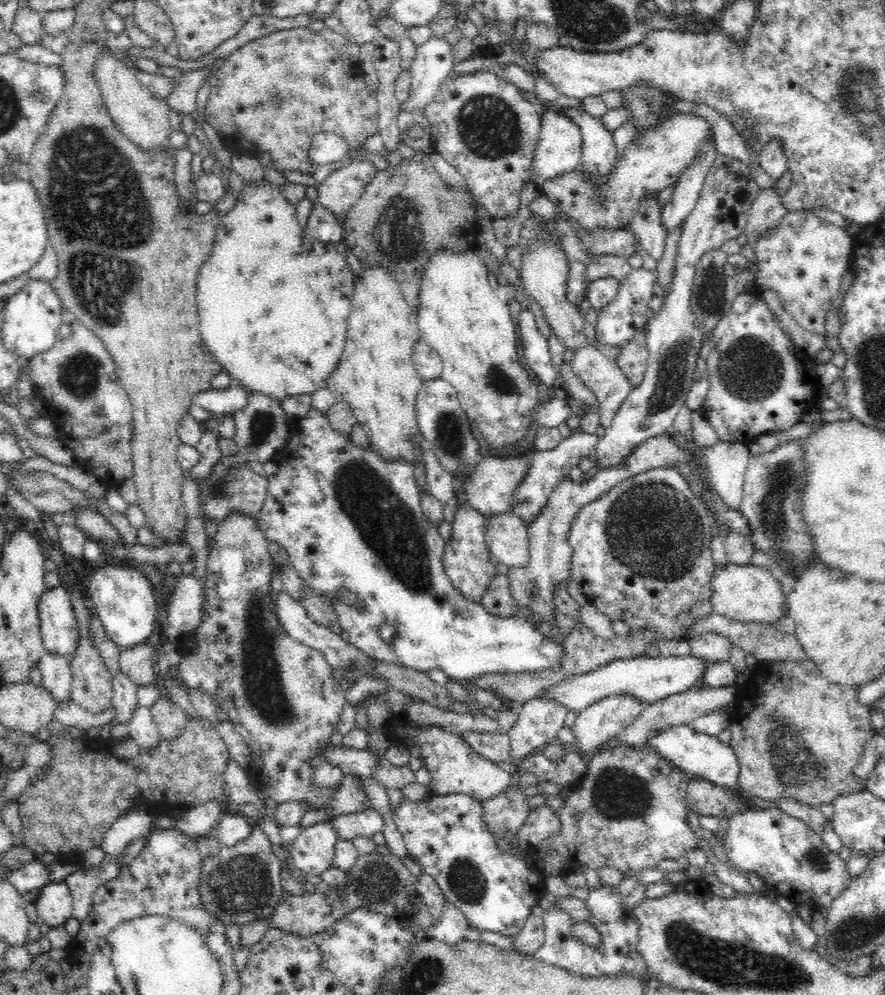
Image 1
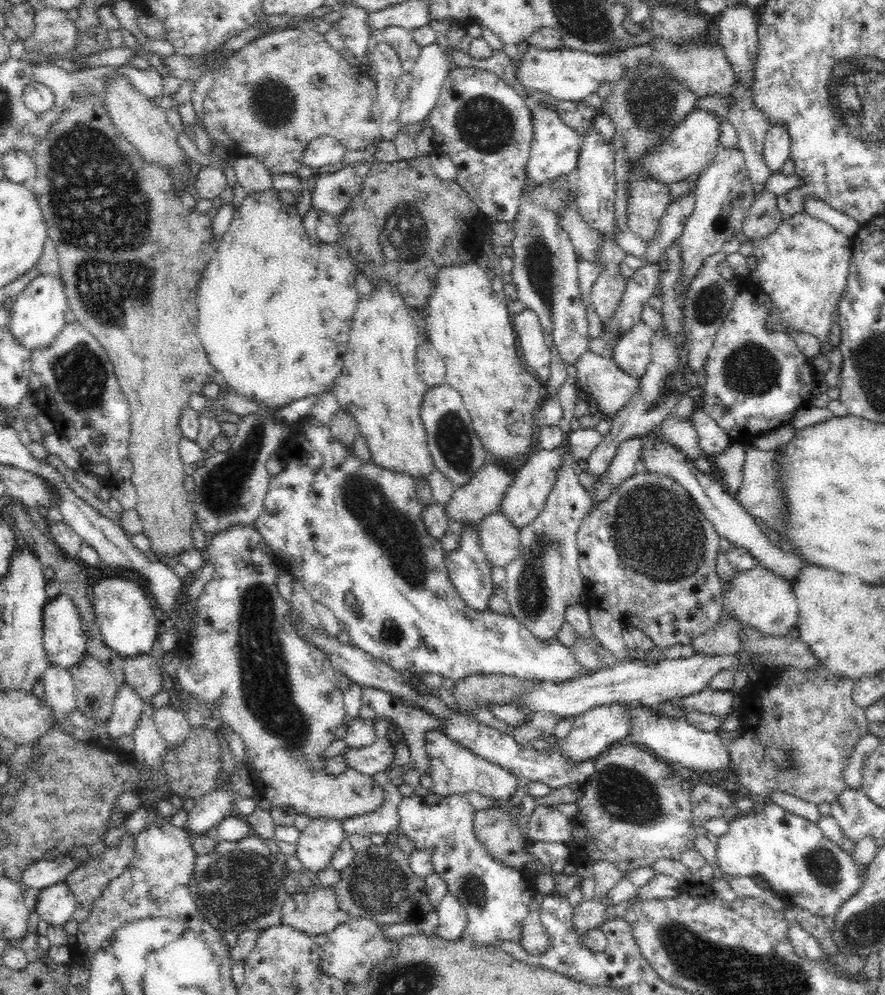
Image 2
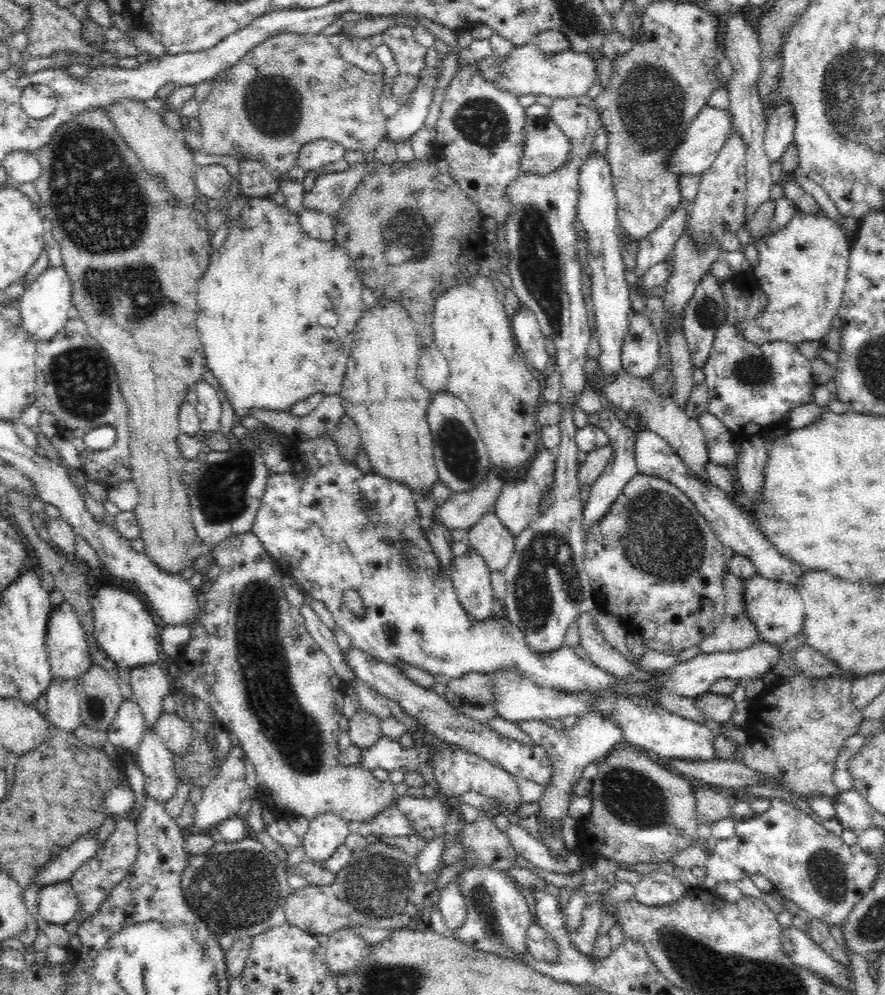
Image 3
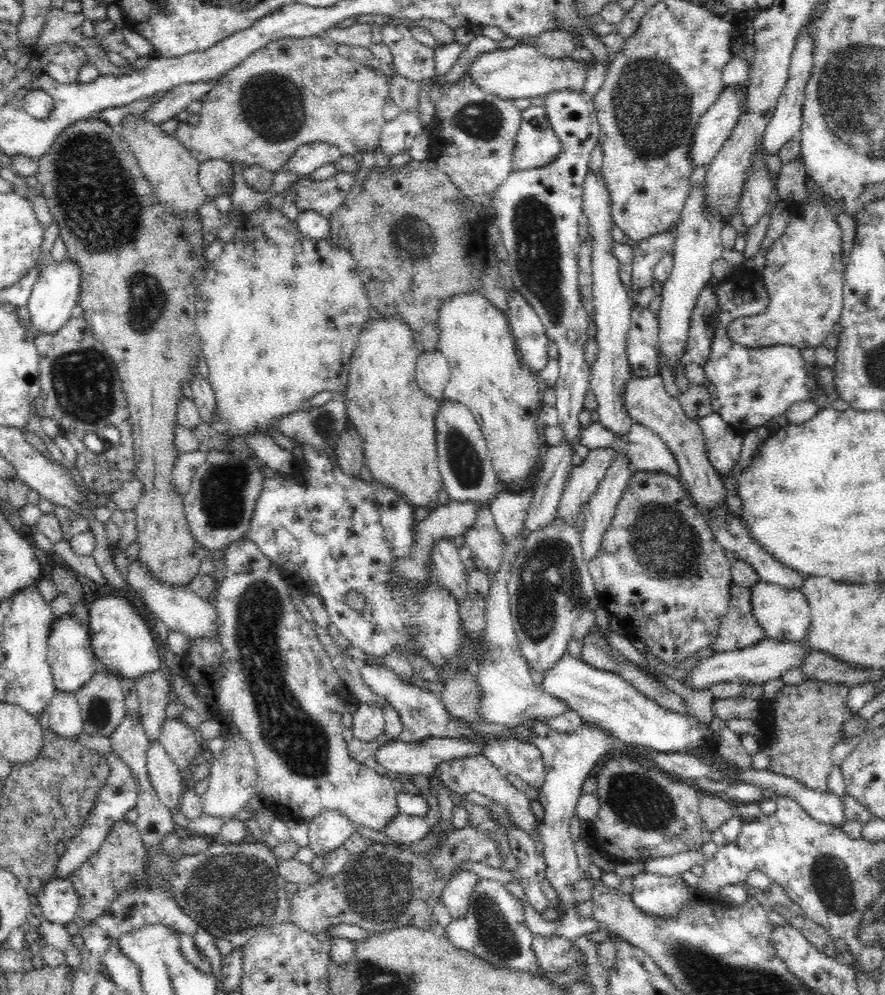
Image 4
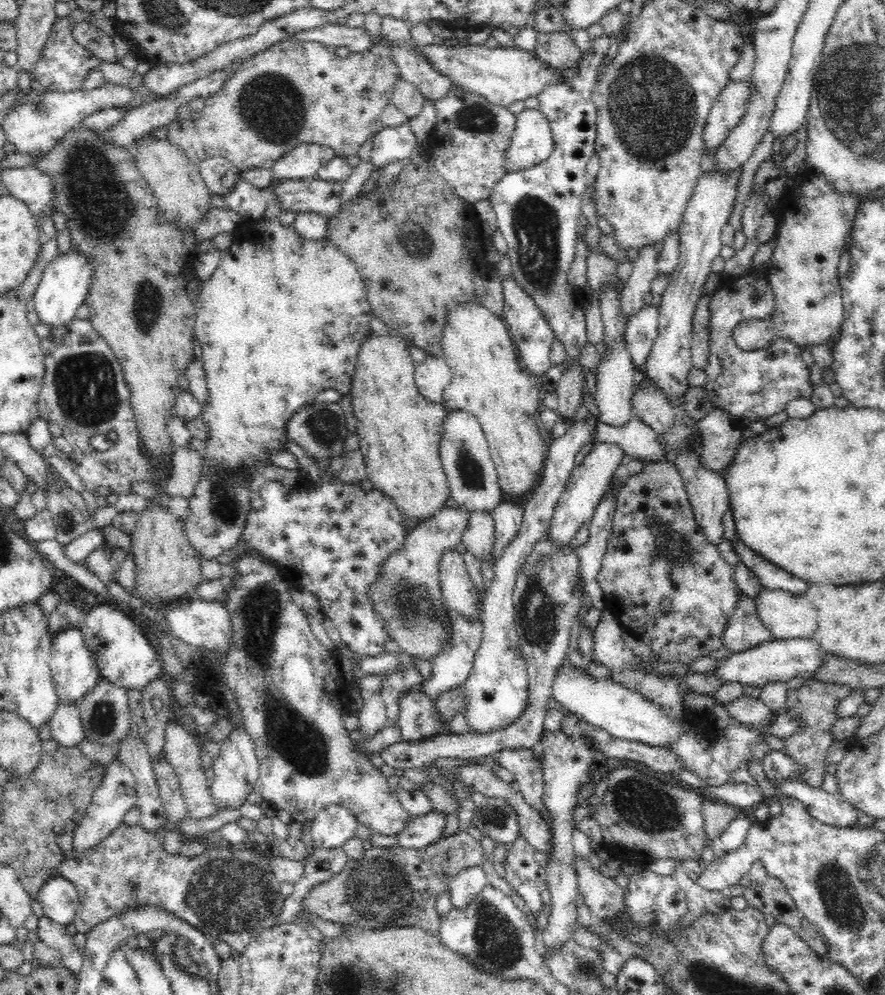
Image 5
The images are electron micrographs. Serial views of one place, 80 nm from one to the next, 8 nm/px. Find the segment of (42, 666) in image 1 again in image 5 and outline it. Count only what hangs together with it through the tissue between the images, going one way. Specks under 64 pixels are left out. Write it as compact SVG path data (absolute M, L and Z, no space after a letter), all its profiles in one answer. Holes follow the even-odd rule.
M58 702L56 712L47 720L52 739L65 748L72 748L85 739L83 722L79 709L74 704Z

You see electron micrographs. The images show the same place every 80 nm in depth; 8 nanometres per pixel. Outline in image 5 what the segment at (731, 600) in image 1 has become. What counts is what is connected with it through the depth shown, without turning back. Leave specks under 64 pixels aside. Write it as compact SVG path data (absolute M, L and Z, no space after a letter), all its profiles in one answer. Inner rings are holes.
M763 586L755 603L762 624L776 640L810 639L816 632L817 612L805 595Z

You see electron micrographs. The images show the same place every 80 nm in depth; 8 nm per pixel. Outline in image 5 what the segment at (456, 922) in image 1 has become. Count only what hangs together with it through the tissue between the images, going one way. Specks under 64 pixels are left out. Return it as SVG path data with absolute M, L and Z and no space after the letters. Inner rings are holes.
M482 865L471 866L461 870L450 882L447 891L450 893L452 910L466 908L476 895L488 884Z

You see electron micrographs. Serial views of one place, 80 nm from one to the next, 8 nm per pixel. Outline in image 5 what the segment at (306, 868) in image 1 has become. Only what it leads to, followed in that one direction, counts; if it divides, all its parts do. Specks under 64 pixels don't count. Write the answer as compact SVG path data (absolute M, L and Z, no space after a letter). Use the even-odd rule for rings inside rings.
M331 805L320 810L309 823L313 848L342 847L356 834L358 824L358 820L346 808Z

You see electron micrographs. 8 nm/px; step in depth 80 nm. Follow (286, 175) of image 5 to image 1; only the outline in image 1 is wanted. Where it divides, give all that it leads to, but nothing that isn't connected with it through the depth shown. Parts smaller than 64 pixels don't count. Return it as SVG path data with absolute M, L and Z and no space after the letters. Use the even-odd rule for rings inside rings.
M321 132L312 139L308 157L312 164L322 166L341 161L348 151L349 146L344 137L336 133Z

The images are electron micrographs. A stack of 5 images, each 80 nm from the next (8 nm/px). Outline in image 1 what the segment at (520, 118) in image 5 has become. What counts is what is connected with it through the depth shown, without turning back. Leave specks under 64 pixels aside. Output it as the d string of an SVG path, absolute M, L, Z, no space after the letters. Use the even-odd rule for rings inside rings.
M554 111L543 112L540 115L540 136L534 160L532 160L532 174L543 182L558 178L561 174L576 170L580 164L583 138L579 126L562 113Z

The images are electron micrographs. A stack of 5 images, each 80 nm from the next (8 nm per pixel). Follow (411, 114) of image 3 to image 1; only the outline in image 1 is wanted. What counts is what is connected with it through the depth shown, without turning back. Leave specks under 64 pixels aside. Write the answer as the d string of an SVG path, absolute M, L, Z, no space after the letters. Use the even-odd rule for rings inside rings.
M435 35L428 36L428 40L417 47L408 70L411 74L410 98L402 102L400 108L412 111L419 121L426 105L435 99L439 86L452 72L454 60L451 49L444 37Z

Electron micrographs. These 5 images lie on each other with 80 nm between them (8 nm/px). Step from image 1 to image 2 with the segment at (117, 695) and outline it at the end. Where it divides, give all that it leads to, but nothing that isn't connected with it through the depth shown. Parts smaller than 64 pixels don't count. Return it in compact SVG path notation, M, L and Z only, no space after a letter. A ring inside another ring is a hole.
M127 682L118 688L118 696L114 702L114 712L107 720L107 736L113 741L123 735L134 738L134 730L138 726L138 719L143 712L142 698Z

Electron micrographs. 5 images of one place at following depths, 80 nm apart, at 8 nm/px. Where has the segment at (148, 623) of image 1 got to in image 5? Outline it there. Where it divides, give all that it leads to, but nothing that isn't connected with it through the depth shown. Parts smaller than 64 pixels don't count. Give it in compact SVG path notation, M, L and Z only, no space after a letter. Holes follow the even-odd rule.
M110 599L109 602L92 607L84 615L79 627L98 664L101 677L115 686L120 686L125 691L142 692L144 686L148 686L152 680L158 680L164 672L162 660L150 640L144 635L144 629L120 610L117 601Z

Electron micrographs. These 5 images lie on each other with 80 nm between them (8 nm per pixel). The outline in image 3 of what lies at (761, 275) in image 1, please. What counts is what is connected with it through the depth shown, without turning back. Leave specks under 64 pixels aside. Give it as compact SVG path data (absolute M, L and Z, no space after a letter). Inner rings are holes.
M800 210L784 228L760 237L755 245L760 260L752 271L769 302L756 319L741 323L739 332L756 345L786 341L797 346L807 340L822 343L842 306L851 244L852 239L823 212L812 215Z

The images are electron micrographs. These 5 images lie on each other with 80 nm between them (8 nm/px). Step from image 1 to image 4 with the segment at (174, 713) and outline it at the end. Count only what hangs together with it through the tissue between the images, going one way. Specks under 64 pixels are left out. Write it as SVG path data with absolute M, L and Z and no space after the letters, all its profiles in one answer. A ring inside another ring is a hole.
M180 717L167 718L160 730L159 742L164 746L174 764L178 767L182 778L190 778L192 762L203 747L201 739L195 728L188 726Z

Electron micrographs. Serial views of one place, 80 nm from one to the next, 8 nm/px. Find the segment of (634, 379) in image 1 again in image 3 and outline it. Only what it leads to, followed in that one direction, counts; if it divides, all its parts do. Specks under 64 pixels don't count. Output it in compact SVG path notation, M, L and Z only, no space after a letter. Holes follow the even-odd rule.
M640 312L630 317L620 356L624 370L638 378L646 378L660 366L660 338L651 321Z

